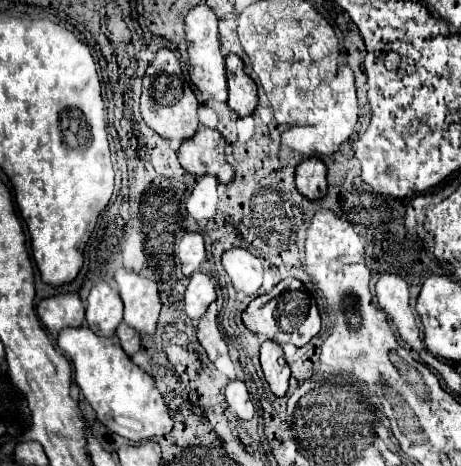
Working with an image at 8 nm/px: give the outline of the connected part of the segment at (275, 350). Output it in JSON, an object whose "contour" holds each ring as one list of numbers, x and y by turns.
{"contour":[[266,340,260,348,260,364,266,376,266,382,270,384,270,390,274,396,284,396,288,392,288,380,290,380,290,368,284,360,284,352,278,344]]}

